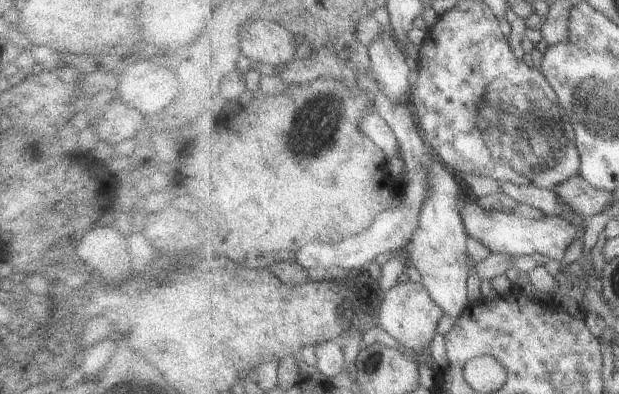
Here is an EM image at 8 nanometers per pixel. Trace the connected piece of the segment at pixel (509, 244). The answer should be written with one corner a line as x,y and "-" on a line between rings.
478,199
464,200
460,212
462,212
468,234
488,246
493,253
518,256
540,253
562,264
566,258
566,250
576,240
580,240
586,232
586,226
576,226
574,222
570,222
568,218
562,218
562,216
546,215
541,220
530,219
514,211
486,210
477,202

